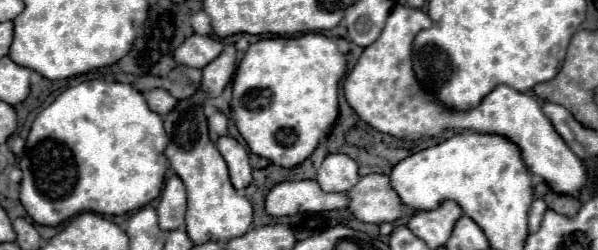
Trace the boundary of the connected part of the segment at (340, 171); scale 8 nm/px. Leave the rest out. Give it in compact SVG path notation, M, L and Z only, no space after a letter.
M328 154L316 176L324 192L348 192L358 180L358 166L346 154Z

